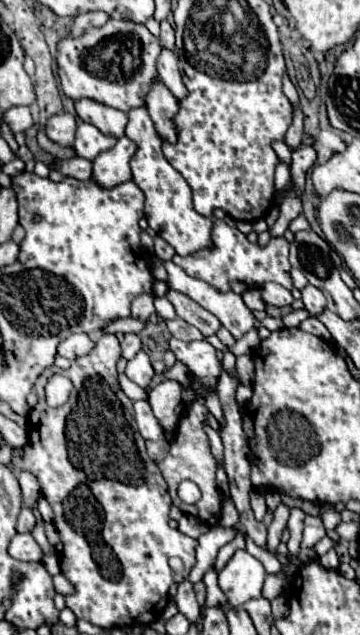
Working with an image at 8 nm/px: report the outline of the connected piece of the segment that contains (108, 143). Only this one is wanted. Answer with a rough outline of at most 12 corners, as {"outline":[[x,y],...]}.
{"outline":[[89,123],[77,127],[77,157],[93,161],[109,151],[115,139]]}

